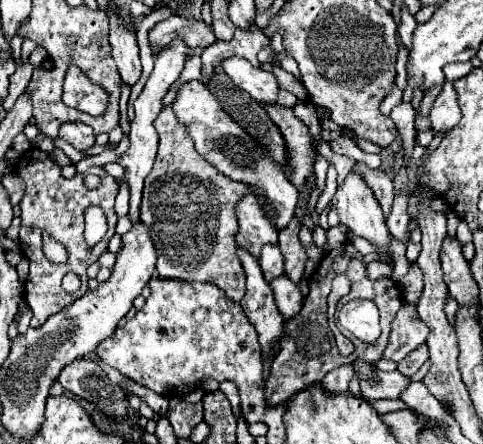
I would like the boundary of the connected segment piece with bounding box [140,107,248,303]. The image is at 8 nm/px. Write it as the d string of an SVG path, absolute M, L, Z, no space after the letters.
M164 107L160 111L154 127L160 135L160 147L154 169L144 181L140 221L150 227L158 249L158 275L166 279L212 281L224 289L232 301L240 303L240 297L246 291L246 277L240 259L236 257L234 233L238 227L234 203L248 189L244 183L224 177L204 157L200 157L172 107Z

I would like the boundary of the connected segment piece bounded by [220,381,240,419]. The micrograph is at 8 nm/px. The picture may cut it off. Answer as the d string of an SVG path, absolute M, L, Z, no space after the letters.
M222 381L220 383L220 391L228 397L230 405L232 405L232 411L234 411L234 417L240 419L240 397L238 397L238 389L232 381Z

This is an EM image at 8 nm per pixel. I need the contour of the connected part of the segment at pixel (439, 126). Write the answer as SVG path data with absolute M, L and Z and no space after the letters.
M446 81L442 85L440 95L436 97L432 111L430 111L430 121L432 121L432 131L442 131L446 133L448 129L452 129L458 121L460 121L460 105L458 105L458 97L456 97L456 89L452 85L452 81Z

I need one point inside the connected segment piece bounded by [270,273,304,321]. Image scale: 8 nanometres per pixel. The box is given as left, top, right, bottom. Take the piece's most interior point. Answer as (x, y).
(288, 298)

